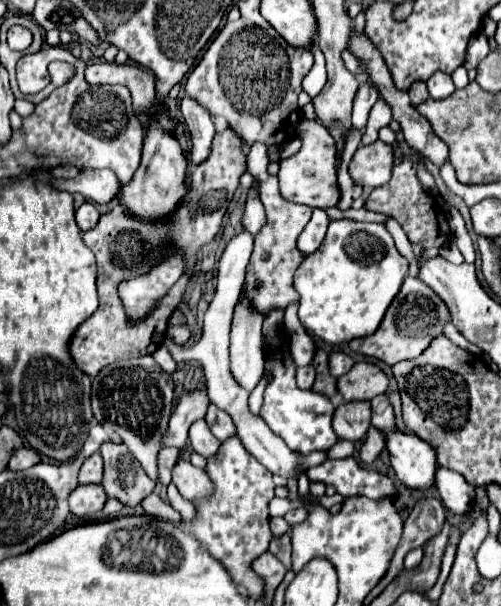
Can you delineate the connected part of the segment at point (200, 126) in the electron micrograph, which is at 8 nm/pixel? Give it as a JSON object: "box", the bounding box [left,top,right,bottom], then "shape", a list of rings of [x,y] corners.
{"box":[180,94,214,164],"shape":[[[188,94],[180,102],[182,118],[188,126],[190,138],[192,138],[192,164],[204,162],[206,154],[210,154],[212,138],[214,138],[214,124],[204,106],[200,106],[194,98]]]}

